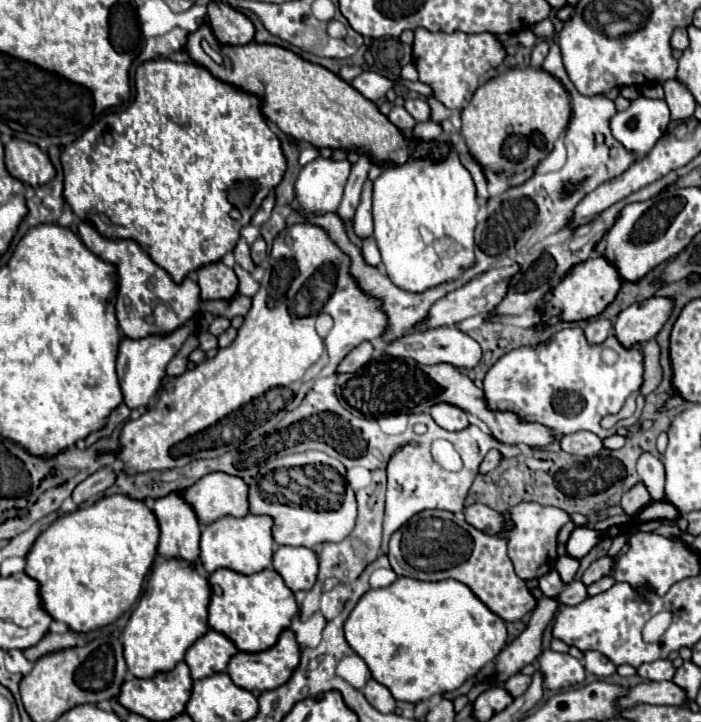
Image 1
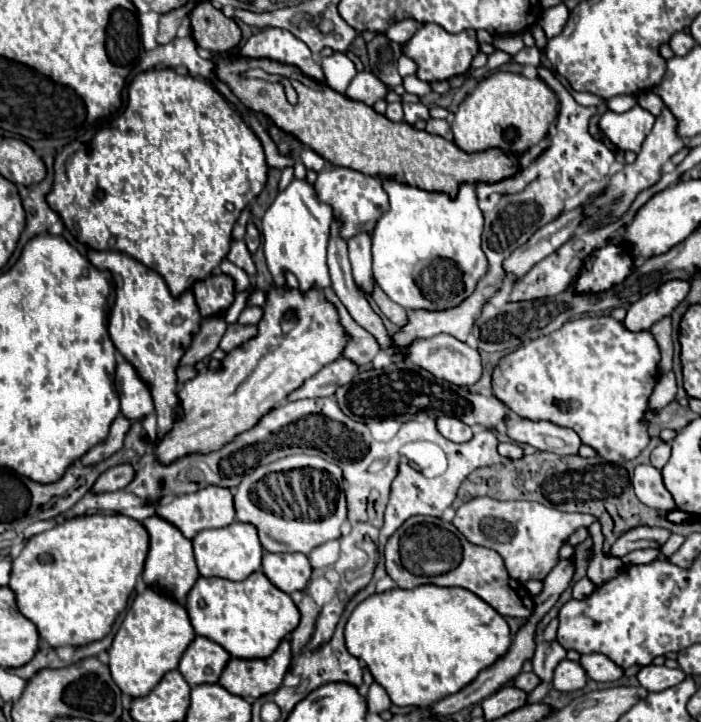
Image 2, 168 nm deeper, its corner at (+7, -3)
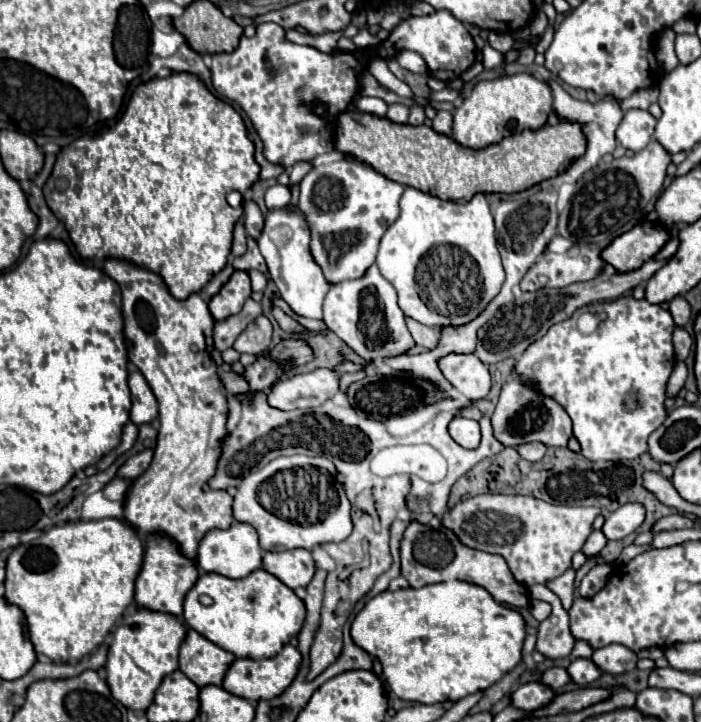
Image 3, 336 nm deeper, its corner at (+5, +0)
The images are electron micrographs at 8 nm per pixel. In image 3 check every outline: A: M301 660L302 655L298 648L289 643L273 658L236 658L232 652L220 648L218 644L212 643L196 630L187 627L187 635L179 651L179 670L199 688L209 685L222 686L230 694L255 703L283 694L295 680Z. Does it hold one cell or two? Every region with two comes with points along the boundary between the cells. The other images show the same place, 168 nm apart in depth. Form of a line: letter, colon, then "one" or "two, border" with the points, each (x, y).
A: two, border (235, 657), (225, 671), (221, 685)

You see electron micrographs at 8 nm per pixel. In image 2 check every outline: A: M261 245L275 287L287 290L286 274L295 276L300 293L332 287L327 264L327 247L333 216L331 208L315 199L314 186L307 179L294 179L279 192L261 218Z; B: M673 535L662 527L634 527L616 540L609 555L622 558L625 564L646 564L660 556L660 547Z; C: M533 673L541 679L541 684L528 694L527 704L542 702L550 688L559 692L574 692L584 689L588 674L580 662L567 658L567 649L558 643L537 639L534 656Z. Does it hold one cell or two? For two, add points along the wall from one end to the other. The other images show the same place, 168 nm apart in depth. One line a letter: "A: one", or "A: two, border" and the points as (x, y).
A: one
B: two, border (658, 550), (656, 548), (635, 549), (628, 552), (622, 558)
C: two, border (567, 658), (553, 670), (552, 687)

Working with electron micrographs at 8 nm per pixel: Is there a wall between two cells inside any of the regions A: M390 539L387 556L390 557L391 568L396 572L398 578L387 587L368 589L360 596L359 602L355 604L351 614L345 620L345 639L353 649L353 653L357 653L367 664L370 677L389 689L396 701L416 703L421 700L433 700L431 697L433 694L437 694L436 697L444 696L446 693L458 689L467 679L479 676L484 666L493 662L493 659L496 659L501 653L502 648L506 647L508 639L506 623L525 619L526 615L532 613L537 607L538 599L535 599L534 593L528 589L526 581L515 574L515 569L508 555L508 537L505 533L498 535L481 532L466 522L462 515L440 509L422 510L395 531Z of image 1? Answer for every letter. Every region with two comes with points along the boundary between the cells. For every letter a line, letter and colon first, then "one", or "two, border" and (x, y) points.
A: two, border (398, 577), (406, 576), (420, 580), (451, 578), (461, 581), (506, 622)

